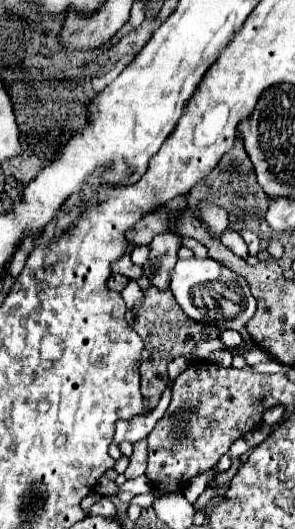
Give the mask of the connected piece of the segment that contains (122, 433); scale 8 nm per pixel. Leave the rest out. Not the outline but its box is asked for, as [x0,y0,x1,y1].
[114,386,172,444]

